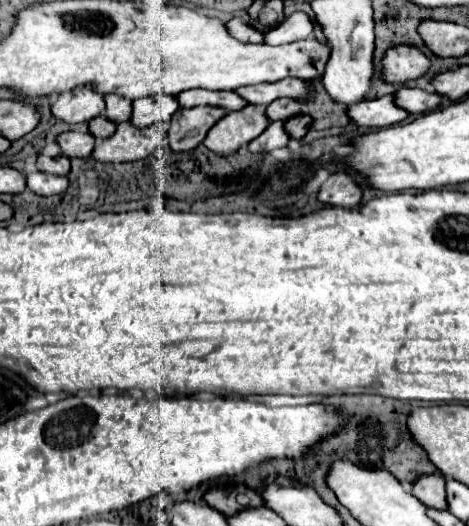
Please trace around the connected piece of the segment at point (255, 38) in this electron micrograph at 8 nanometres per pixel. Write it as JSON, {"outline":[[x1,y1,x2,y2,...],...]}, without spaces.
{"outline":[[233,18,225,24,229,36,233,36,239,42,251,42,251,44,259,44,263,40,261,32,255,32,255,28,249,28,247,22,243,22,241,18]]}

